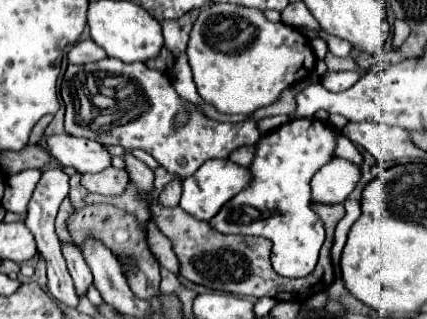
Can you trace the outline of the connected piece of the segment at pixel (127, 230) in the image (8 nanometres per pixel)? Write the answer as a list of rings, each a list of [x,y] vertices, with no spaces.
[[[91,204],[83,210],[77,210],[75,216],[69,218],[69,232],[77,246],[81,246],[87,238],[95,238],[95,240],[103,242],[123,264],[123,274],[135,296],[139,296],[143,300],[151,300],[153,296],[159,294],[161,281],[159,262],[147,248],[146,234],[131,214],[119,210],[111,204]]]

